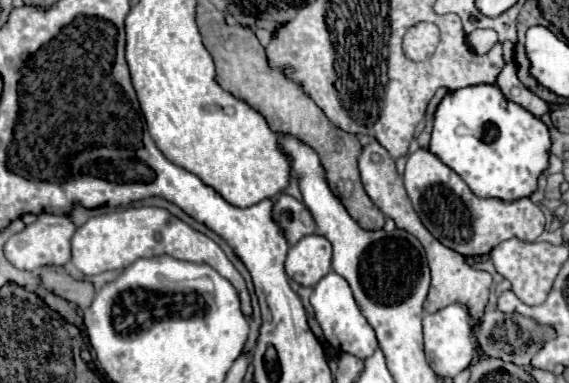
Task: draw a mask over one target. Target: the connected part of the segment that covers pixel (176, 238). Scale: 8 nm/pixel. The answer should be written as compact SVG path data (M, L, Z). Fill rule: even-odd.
M130 206L122 212L100 214L100 216L86 220L82 226L78 226L72 236L72 264L84 276L96 276L106 270L122 270L130 266L132 262L136 262L138 258L150 258L150 256L160 256L160 254L168 254L168 256L174 256L178 260L188 260L188 262L204 262L212 266L238 290L238 298L242 302L242 314L246 314L246 318L252 316L250 294L248 294L246 282L240 276L240 272L234 268L234 264L226 258L224 250L212 238L194 230L192 226L178 220L164 208Z

